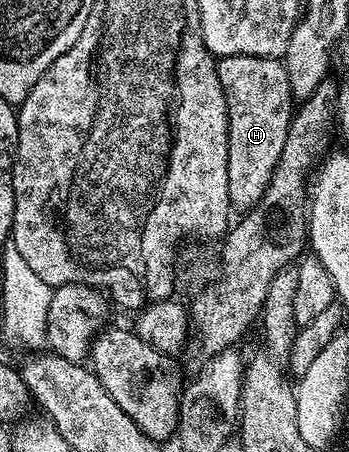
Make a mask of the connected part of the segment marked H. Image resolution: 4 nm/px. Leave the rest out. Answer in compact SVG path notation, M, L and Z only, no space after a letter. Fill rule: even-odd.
M225 55L218 60L219 81L227 106L227 144L229 145L229 201L236 212L256 207L269 189L269 177L277 169L281 149L293 118L293 96L286 66L278 59L258 59L252 55Z

